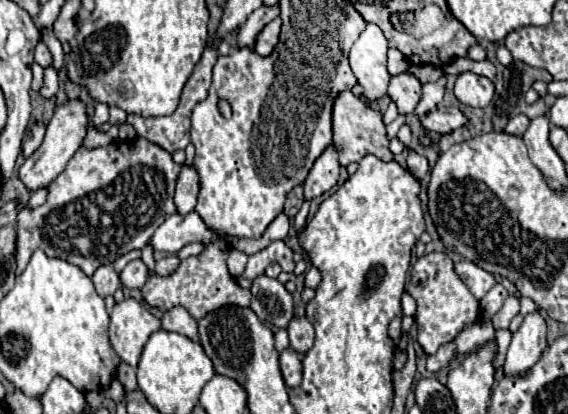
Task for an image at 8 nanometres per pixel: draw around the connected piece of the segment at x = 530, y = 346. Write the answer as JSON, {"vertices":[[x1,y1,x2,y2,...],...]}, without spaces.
{"vertices":[[537,311,529,313,521,329,513,333,511,345,507,349,503,373,509,377,527,375,547,347,545,333,547,333,547,327,545,327,543,317]]}

